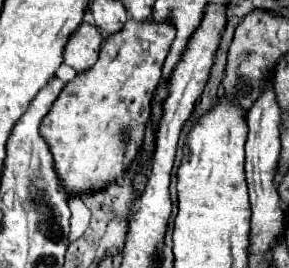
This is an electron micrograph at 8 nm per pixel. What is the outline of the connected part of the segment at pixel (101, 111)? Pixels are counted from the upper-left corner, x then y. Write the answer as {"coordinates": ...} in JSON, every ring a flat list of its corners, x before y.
{"coordinates":[[133,16,127,18,119,34,115,32,115,36,107,36,105,40,93,24,81,24,73,32,63,58,79,74,65,84,41,124,41,136,51,148,55,170,67,192,81,194,103,188,119,180,135,160,143,144,143,132,151,116,151,100,173,38,175,28,163,28,161,22,153,20,135,22]]}

